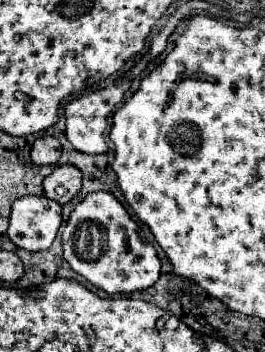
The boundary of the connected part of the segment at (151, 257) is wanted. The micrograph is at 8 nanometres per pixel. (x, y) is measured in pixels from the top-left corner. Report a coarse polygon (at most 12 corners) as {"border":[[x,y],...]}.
{"border":[[110,192],[62,232],[70,268],[108,294],[160,278],[156,248]]}

